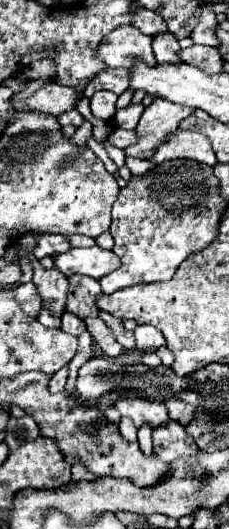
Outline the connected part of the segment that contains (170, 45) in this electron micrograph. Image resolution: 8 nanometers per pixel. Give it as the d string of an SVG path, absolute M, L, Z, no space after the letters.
M163 31L153 35L153 51L155 51L155 59L159 63L179 63L181 59L177 57L179 51L179 43L177 37L173 37L171 31Z

